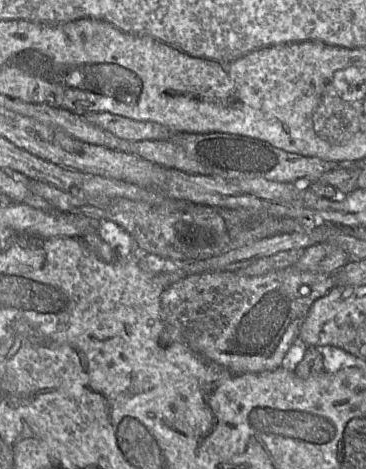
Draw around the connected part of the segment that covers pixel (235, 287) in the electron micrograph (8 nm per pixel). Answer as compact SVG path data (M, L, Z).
M296 266L261 276L239 276L234 271L192 274L170 285L161 295L164 322L161 342L164 345L183 342L205 359L233 374L272 371L281 367L312 304L333 287L333 274L302 271Z

